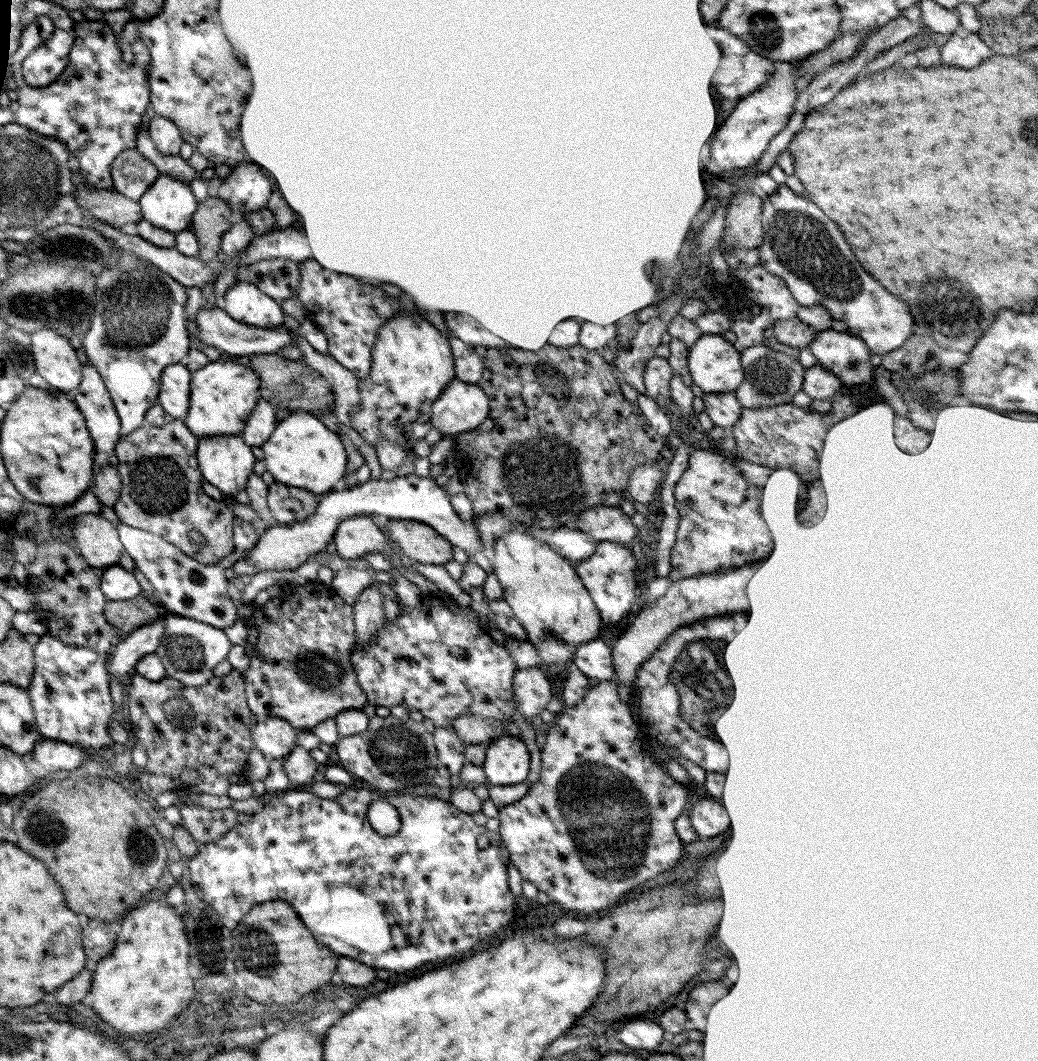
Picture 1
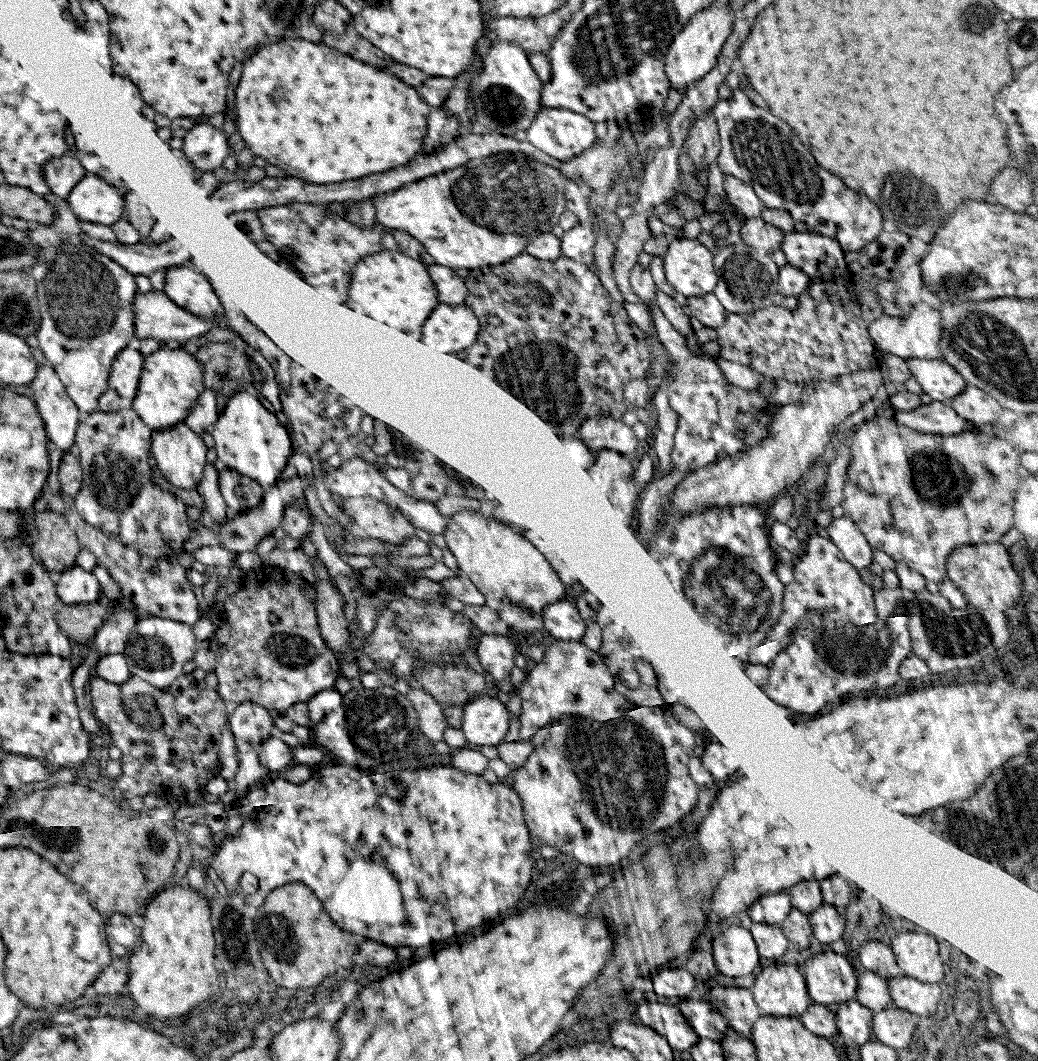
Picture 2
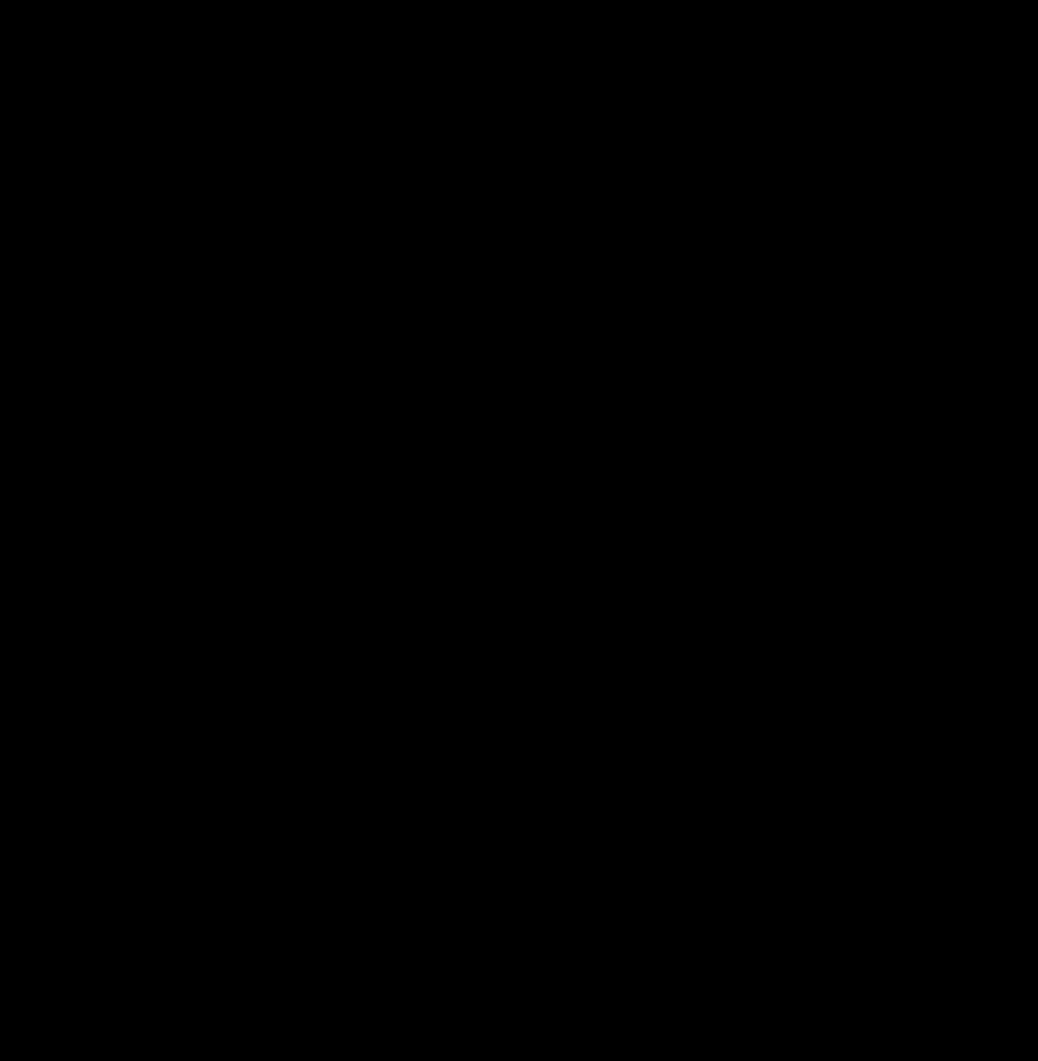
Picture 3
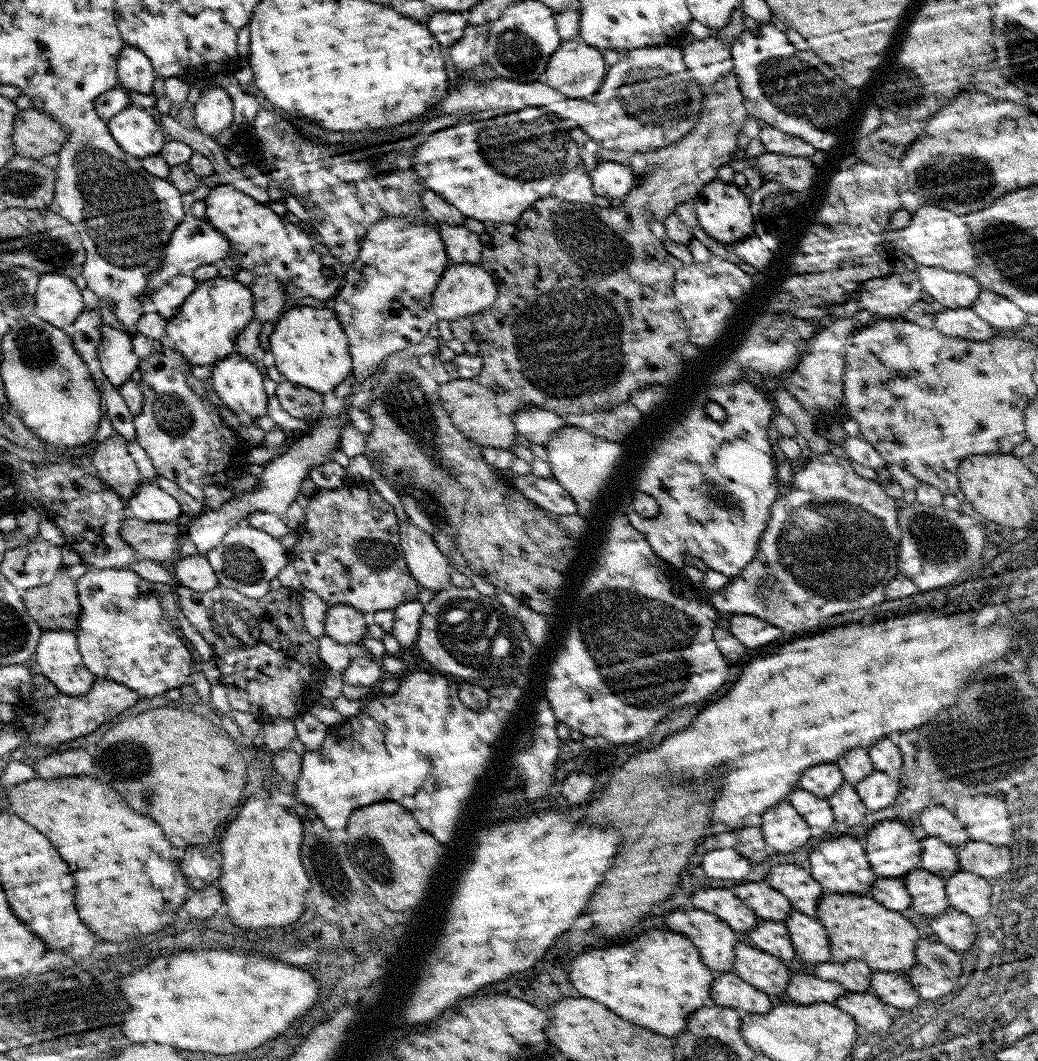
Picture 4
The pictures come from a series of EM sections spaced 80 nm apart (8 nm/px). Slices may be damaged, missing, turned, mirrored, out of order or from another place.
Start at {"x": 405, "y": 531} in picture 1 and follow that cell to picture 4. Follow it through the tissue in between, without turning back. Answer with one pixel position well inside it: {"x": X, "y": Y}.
{"x": 587, "y": 311}

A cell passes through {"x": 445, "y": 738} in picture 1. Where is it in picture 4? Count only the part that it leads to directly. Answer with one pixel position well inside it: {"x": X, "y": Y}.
{"x": 535, "y": 624}

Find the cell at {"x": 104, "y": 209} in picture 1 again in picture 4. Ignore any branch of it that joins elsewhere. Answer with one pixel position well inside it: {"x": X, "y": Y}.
{"x": 36, "y": 135}

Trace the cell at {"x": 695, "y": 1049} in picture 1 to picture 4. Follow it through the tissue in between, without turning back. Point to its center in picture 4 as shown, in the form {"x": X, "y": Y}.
{"x": 798, "y": 886}

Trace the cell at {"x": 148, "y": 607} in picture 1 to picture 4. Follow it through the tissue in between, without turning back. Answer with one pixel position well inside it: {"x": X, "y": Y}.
{"x": 155, "y": 542}

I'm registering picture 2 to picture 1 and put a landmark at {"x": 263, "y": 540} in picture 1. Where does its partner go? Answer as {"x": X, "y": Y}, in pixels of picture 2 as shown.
{"x": 218, "y": 527}

